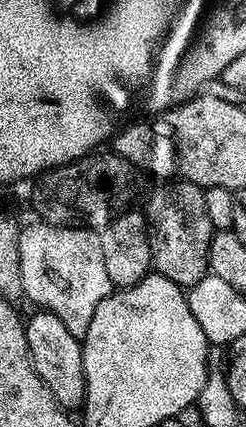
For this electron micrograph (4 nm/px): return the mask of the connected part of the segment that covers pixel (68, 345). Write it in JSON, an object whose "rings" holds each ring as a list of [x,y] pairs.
{"rings":[[[34,311],[31,317],[25,318],[24,324],[30,362],[36,375],[40,375],[40,379],[44,379],[48,391],[52,391],[52,395],[61,409],[81,410],[86,403],[86,380],[84,379],[81,340],[74,337],[72,331],[68,331],[68,327],[64,323],[60,323],[60,319],[56,319],[56,315],[45,311]]]}

